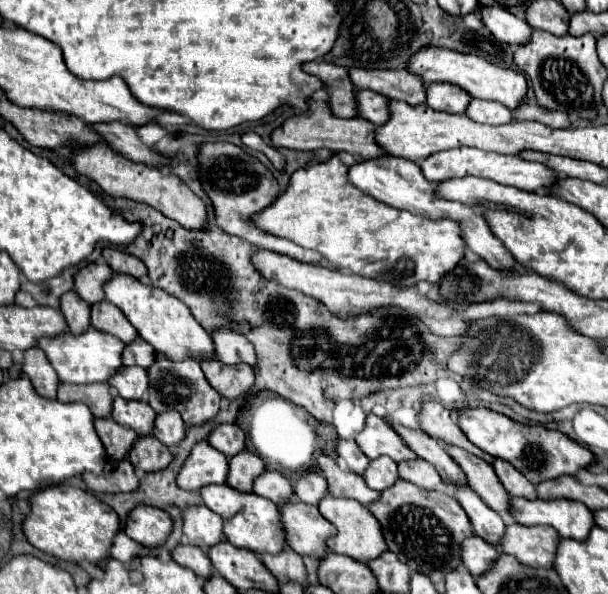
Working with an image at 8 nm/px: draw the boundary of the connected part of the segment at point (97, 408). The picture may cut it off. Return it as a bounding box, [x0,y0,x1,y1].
[57,382,113,418]

